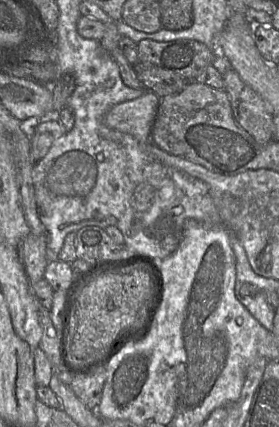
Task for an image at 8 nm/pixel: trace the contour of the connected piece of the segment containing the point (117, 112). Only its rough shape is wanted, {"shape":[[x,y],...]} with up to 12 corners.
{"shape":[[160,97],[111,107],[107,127],[148,142]]}

